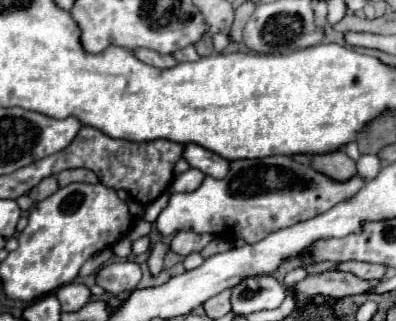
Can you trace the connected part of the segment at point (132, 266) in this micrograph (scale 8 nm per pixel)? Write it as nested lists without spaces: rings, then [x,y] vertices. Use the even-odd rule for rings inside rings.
[[[110,262],[96,274],[96,284],[102,286],[110,294],[132,292],[142,278],[142,270],[136,262]]]

